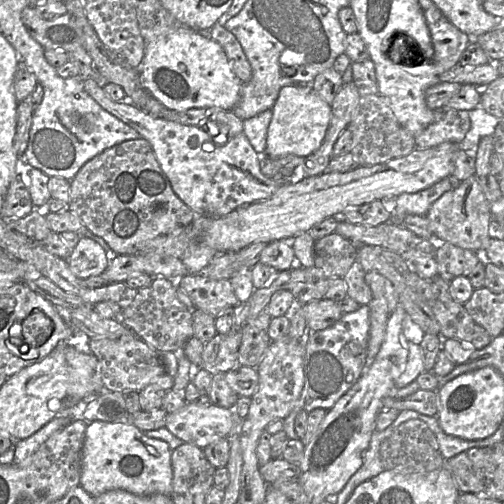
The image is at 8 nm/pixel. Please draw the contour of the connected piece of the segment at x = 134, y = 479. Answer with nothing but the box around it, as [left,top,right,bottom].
[80,422,173,498]

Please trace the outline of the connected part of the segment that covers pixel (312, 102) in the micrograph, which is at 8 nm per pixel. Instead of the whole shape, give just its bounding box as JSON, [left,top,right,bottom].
[263,84,331,158]

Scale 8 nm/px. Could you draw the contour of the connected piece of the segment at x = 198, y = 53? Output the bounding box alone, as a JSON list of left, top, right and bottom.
[137,27,242,111]

